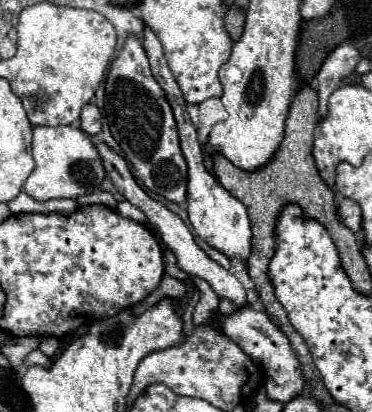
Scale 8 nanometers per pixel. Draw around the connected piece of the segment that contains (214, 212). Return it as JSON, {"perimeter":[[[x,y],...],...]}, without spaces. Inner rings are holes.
{"perimeter":[[[144,27],[144,39],[142,39],[142,45],[144,45],[144,51],[148,55],[148,61],[150,61],[150,67],[152,67],[152,75],[154,79],[160,83],[160,87],[164,89],[166,93],[166,99],[174,111],[174,119],[178,123],[178,133],[180,133],[180,145],[182,145],[182,153],[184,153],[184,159],[188,163],[188,219],[196,231],[196,235],[206,241],[210,247],[214,247],[216,251],[228,255],[228,259],[234,259],[234,257],[240,257],[244,263],[246,259],[250,257],[252,253],[252,229],[250,229],[250,219],[248,219],[248,213],[246,213],[246,207],[234,199],[204,167],[204,161],[202,161],[202,151],[200,151],[200,143],[196,139],[196,127],[192,125],[188,113],[186,113],[186,101],[182,97],[182,91],[174,79],[174,75],[170,73],[168,69],[168,63],[164,59],[164,53],[162,53],[162,45],[156,37],[156,33],[150,29],[150,27]]]}

